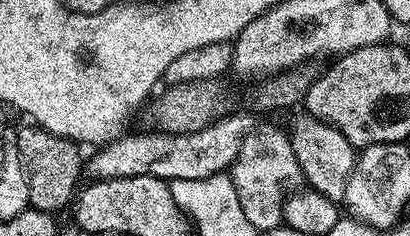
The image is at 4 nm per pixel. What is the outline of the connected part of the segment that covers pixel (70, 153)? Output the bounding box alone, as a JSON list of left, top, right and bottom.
[17,124,83,215]

